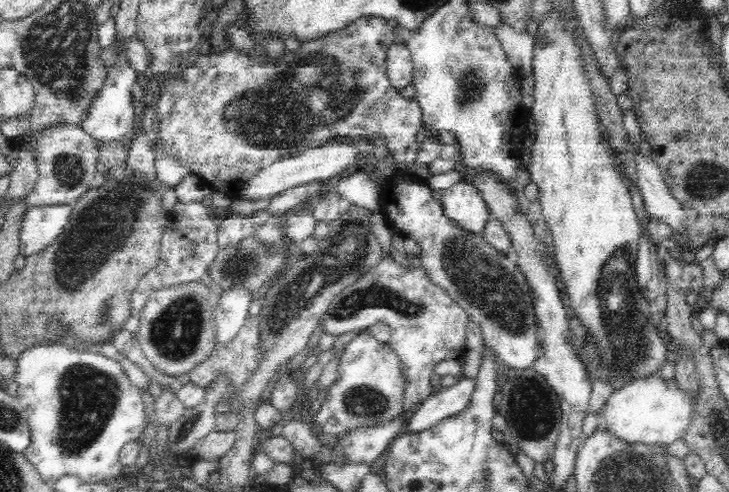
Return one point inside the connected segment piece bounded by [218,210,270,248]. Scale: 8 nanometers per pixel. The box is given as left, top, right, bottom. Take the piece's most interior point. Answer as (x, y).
(232, 230)

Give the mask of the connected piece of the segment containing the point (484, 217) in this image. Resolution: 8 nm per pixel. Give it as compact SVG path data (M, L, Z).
M466 180L444 190L440 204L442 204L444 216L448 216L452 222L456 222L458 228L466 232L482 234L482 230L488 224L490 208L484 196L480 194L480 190Z

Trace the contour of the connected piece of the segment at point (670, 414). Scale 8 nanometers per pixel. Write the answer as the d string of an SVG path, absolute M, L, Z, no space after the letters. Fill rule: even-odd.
M654 374L648 378L636 378L626 384L622 390L614 392L600 416L606 420L606 430L624 440L626 444L644 444L644 446L666 446L686 436L688 426L694 416L694 398L682 392L674 380L662 380L662 374Z

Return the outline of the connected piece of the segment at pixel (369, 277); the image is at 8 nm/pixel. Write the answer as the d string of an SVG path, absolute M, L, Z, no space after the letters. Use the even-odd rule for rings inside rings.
M384 256L374 270L360 276L360 280L344 288L330 304L330 310L320 318L320 334L338 338L350 332L370 330L378 322L392 328L392 348L404 372L404 414L406 420L432 398L432 376L436 366L444 360L460 360L466 354L468 314L448 296L448 292L430 282L424 268L402 268L392 258Z

